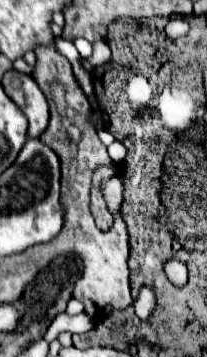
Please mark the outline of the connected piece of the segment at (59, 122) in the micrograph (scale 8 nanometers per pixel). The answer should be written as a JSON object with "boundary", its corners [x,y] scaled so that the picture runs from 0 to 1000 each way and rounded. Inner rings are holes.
{"boundary":[[[266,112],[246,129],[169,129],[169,202],[159,218],[179,224],[188,246],[208,252],[237,286],[237,353],[188,381],[227,409],[246,409],[295,443],[295,566],[314,577],[314,633],[256,672],[314,672],[324,706],[372,706],[401,723],[401,768],[362,790],[353,835],[411,852],[411,874],[449,896],[488,896],[527,885],[546,868],[594,868],[633,852],[623,824],[623,661],[614,633],[575,599],[594,571],[594,493],[565,487],[498,510],[498,549],[546,599],[546,639],[527,650],[469,644],[449,627],[449,605],[430,588],[430,527],[440,527],[440,487],[469,465],[527,459],[536,443],[517,431],[507,403],[478,392],[459,353],[440,347],[440,291],[401,263],[391,241],[372,235],[343,185],[266,185]]]}

